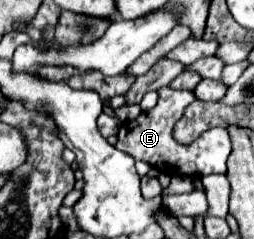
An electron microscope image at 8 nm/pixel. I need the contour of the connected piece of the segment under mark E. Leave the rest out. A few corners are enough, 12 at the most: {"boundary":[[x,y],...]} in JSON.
{"boundary":[[158,90],[158,104],[120,126],[116,148],[170,176],[224,174],[226,128],[192,144],[174,124],[192,90]]}

